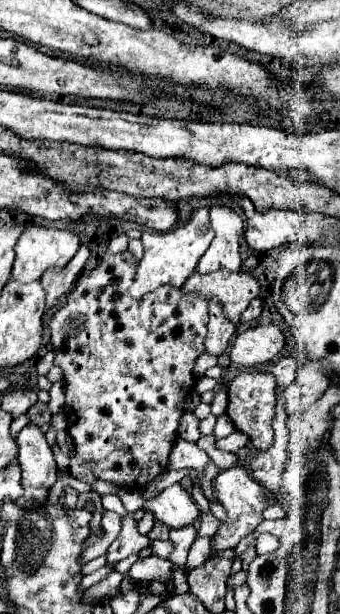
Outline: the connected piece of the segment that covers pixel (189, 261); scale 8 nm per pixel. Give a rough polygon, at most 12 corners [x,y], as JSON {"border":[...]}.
{"border":[[209,208],[167,232],[143,230],[133,298],[183,286],[215,232]]}

